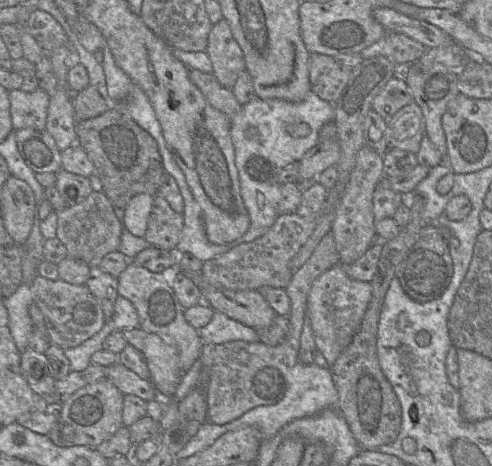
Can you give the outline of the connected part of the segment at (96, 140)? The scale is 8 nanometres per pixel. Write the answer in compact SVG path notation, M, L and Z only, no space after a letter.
M109 108L103 114L82 121L75 126L78 144L87 154L100 180L101 190L119 211L130 199L141 193L157 195L166 172L156 140L134 120Z

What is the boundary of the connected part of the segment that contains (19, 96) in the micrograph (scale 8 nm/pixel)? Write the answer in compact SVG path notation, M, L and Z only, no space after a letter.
M40 88L32 92L10 90L10 115L14 130L46 129L50 96Z

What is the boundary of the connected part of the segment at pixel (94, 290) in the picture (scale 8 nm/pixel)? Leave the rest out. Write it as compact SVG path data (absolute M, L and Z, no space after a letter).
M99 266L90 267L89 277L85 285L98 300L106 319L114 311L114 303L119 295L117 291L117 278L102 270Z

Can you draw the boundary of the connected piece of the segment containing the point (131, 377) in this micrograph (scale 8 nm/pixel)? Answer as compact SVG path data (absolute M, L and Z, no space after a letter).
M119 361L106 367L108 378L123 394L134 394L148 402L156 398L156 390L150 380L144 380Z

